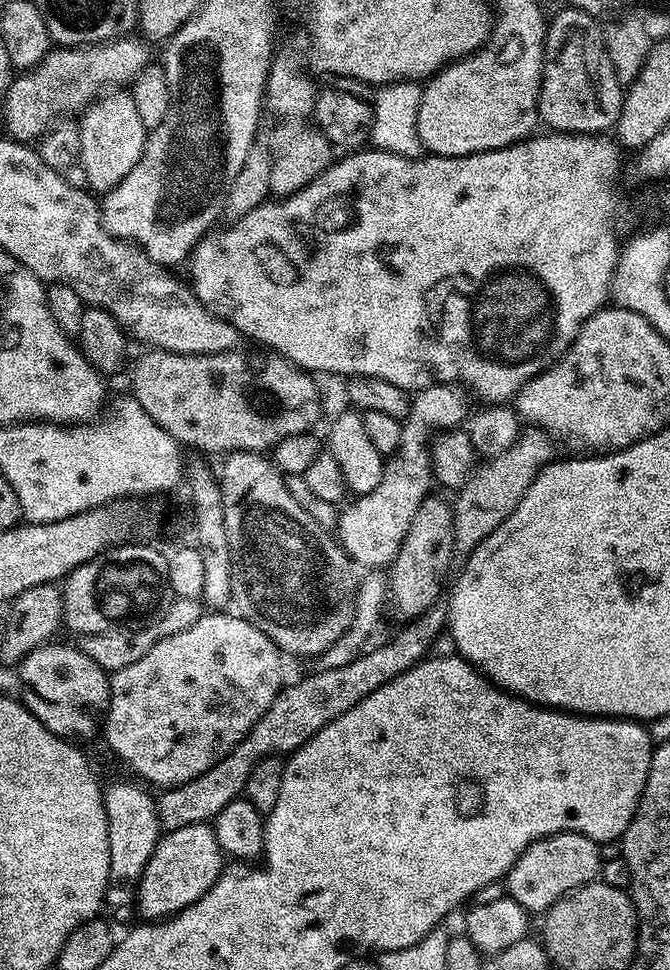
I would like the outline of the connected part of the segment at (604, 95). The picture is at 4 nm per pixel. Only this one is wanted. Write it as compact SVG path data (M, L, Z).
M565 6L553 20L551 17L547 21L544 33L544 69L538 98L538 120L541 125L545 124L545 129L573 134L604 134L616 127L625 93L604 50L604 32L596 24L599 24L597 17L571 6Z

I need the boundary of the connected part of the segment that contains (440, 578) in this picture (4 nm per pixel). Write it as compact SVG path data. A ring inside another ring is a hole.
M430 494L422 506L418 506L414 522L410 522L410 530L406 530L406 538L402 538L402 546L386 572L390 608L392 606L401 616L401 621L415 620L435 600L441 599L450 576L454 542L452 505L448 500L439 500L436 494Z

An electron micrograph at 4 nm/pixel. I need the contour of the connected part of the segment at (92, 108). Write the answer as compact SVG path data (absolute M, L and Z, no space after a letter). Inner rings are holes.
M108 90L92 101L84 109L78 120L80 137L82 138L82 170L86 170L86 182L93 193L103 194L118 186L134 166L138 166L138 158L144 153L146 130L142 126L142 118L134 106L134 98L128 90Z

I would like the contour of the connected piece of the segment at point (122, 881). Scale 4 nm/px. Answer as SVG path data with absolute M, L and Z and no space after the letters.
M139 783L136 784L112 784L103 789L104 809L106 810L106 834L108 835L108 845L110 846L110 874L108 875L108 888L104 892L103 911L107 913L113 921L128 920L134 916L136 906L135 887L140 883L142 870L146 862L150 862L150 854L154 854L154 846L161 838L162 829L160 823L156 821L156 802L150 795L143 792L145 789Z

